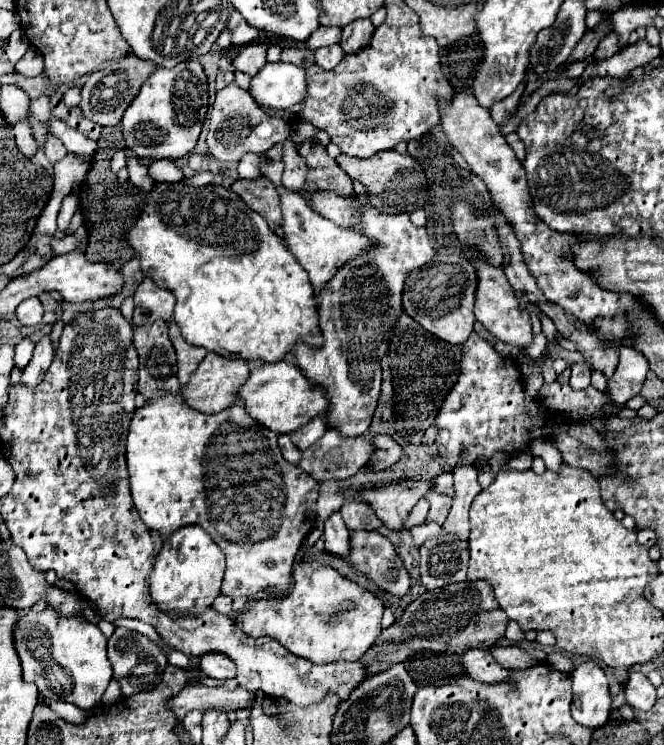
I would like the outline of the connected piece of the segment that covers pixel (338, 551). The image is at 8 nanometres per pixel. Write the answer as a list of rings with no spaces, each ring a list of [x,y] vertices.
[[[333,513],[327,521],[325,521],[325,549],[333,555],[339,557],[347,557],[349,555],[349,529],[345,527],[341,513]]]

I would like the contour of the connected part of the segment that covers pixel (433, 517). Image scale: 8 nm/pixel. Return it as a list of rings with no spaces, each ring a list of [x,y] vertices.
[[[431,489],[425,497],[431,501],[431,509],[429,509],[427,521],[435,521],[435,523],[443,525],[443,523],[445,523],[445,519],[447,519],[447,515],[449,515],[451,497],[449,497],[449,495],[445,495],[445,493],[437,493],[435,489]]]

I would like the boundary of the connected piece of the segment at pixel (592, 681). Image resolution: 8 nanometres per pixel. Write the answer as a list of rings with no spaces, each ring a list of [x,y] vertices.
[[[585,661],[571,673],[571,679],[573,719],[579,725],[587,725],[589,729],[605,727],[611,713],[611,697],[603,669],[593,661]]]

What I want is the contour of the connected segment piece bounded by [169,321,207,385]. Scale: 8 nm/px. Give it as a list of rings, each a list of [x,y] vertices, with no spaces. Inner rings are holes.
[[[169,321],[169,339],[177,351],[177,361],[179,361],[179,381],[185,385],[189,381],[189,377],[195,373],[197,365],[203,361],[203,357],[207,355],[205,349],[201,347],[193,347],[189,345],[183,337],[181,331],[177,327],[175,321]]]

